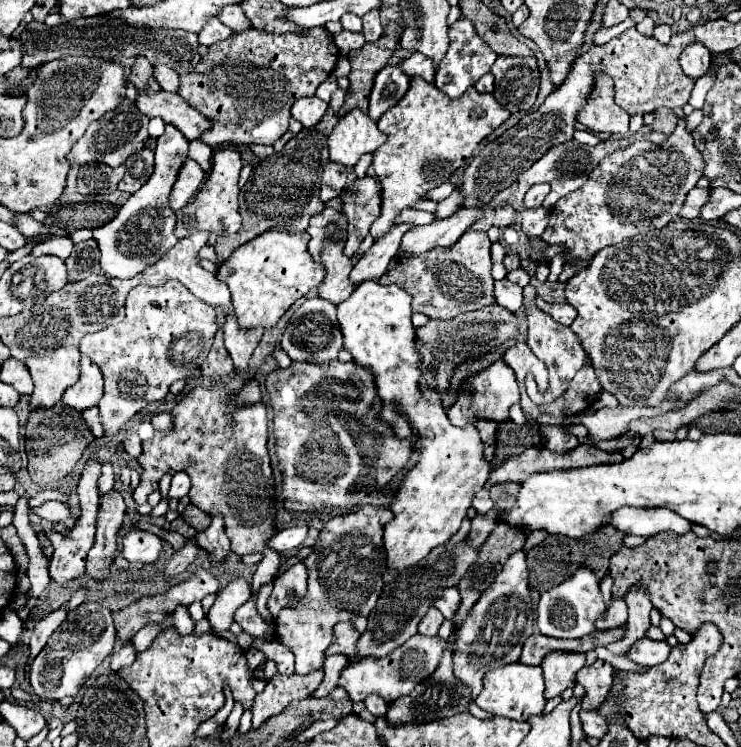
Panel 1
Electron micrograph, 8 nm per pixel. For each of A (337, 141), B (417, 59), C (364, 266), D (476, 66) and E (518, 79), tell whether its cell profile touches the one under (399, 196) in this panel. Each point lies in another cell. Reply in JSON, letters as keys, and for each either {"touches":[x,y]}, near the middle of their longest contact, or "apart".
{"A":{"touches":[384,134]},"B":{"touches":[422,78]},"C":{"touches":[386,232]},"D":{"touches":[448,95]},"E":{"touches":[500,103]}}

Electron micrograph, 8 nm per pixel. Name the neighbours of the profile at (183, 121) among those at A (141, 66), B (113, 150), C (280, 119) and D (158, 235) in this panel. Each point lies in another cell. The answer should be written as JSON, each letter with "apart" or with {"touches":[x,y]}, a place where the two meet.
{"A":{"touches":[149,92]},"B":{"touches":[140,111]},"C":{"touches":[198,112]},"D":{"touches":[179,130]}}

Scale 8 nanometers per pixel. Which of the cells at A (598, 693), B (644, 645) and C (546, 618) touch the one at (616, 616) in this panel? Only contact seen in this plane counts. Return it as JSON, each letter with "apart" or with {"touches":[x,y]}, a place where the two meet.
{"A":"apart","B":"apart","C":{"touches":[597,618]}}

